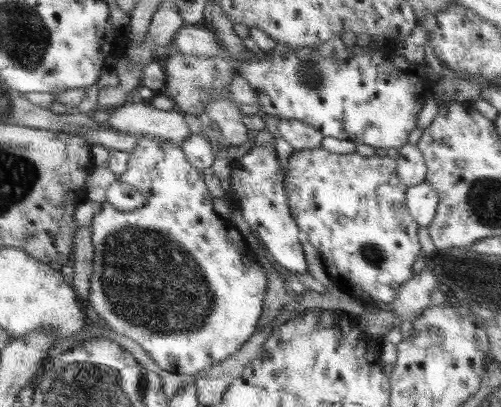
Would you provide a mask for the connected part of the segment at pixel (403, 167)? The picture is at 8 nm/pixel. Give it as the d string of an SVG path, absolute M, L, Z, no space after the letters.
M406 143L399 149L399 158L395 158L397 176L405 186L415 186L426 180L426 164L416 145Z

